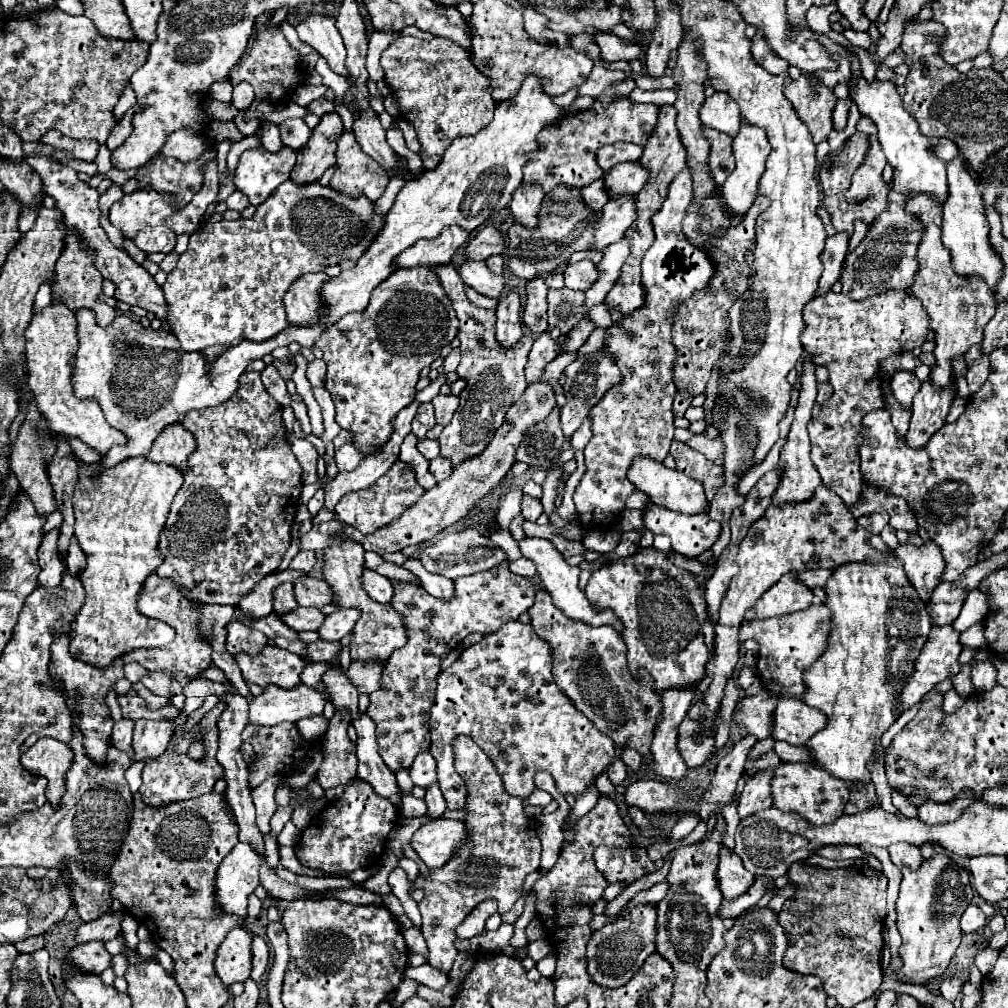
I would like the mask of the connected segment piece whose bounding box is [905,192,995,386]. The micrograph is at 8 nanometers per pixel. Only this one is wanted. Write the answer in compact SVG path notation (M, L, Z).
M915 192L907 196L905 212L915 216L923 228L923 236L919 240L917 248L917 274L911 286L911 292L915 298L921 300L923 310L929 312L929 326L935 334L935 360L937 364L931 368L931 382L937 386L949 386L951 384L951 364L949 360L953 356L965 354L973 344L979 344L983 340L983 328L985 324L995 316L995 302L991 298L991 288L987 282L979 276L961 276L951 270L951 256L949 250L941 242L941 204L933 194Z

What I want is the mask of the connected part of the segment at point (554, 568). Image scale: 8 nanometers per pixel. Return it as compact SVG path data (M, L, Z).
M525 536L523 540L519 540L519 550L525 558L529 558L535 566L537 566L537 572L541 576L541 582L545 586L545 590L551 594L555 606L559 606L569 618L573 620L579 620L579 622L585 622L585 624L591 624L591 626L603 626L603 624L609 624L613 626L617 632L623 632L623 628L619 626L619 620L615 618L615 614L611 614L611 610L605 610L605 612L597 612L585 598L585 594L577 588L577 582L579 582L579 568L577 566L569 566L563 558L563 554L549 542L549 540L543 540L543 538L529 538Z

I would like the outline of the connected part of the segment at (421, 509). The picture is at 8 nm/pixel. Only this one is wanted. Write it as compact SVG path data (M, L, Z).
M539 382L529 384L527 390L521 394L521 398L507 410L505 422L495 432L495 436L493 436L491 444L485 448L485 452L481 452L475 458L469 458L467 462L461 462L461 466L457 466L449 478L445 478L443 482L439 482L433 488L425 490L425 494L413 506L409 506L401 514L401 518L395 518L393 522L389 522L387 526L379 528L373 534L361 534L353 526L349 528L347 524L336 519L321 522L321 524L315 524L305 536L301 536L297 540L299 550L320 551L327 548L327 546L338 545L341 540L336 536L337 532L341 532L347 538L359 542L365 550L377 552L379 556L383 556L387 552L399 552L405 546L421 544L421 542L431 540L433 536L437 536L447 526L451 526L451 524L459 522L461 518L465 518L469 514L469 510L475 506L475 502L479 498L483 498L493 486L497 486L497 482L507 474L507 470L515 462L515 446L519 446L519 442L523 440L523 434L527 432L527 428L531 428L535 422L541 422L551 412L551 406L555 406L553 388L549 384L539 384Z

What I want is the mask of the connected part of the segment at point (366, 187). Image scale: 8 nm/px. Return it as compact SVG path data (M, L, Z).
M343 130L337 140L337 168L329 180L329 188L359 198L365 196L371 202L377 202L385 192L389 178L383 174L381 166L367 156L355 140L353 130Z

